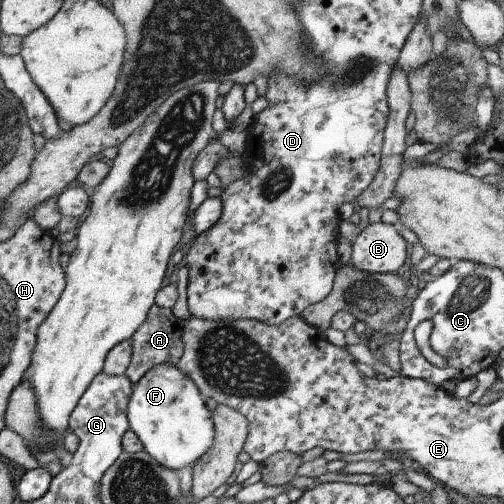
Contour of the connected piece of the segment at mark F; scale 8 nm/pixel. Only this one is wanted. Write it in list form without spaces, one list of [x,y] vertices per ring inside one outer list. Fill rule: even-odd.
[[[171,363],[152,366],[132,386],[126,408],[129,429],[140,440],[143,451],[156,460],[157,466],[177,471],[205,455],[212,445],[214,430],[212,413],[205,407],[204,400],[192,380]]]

